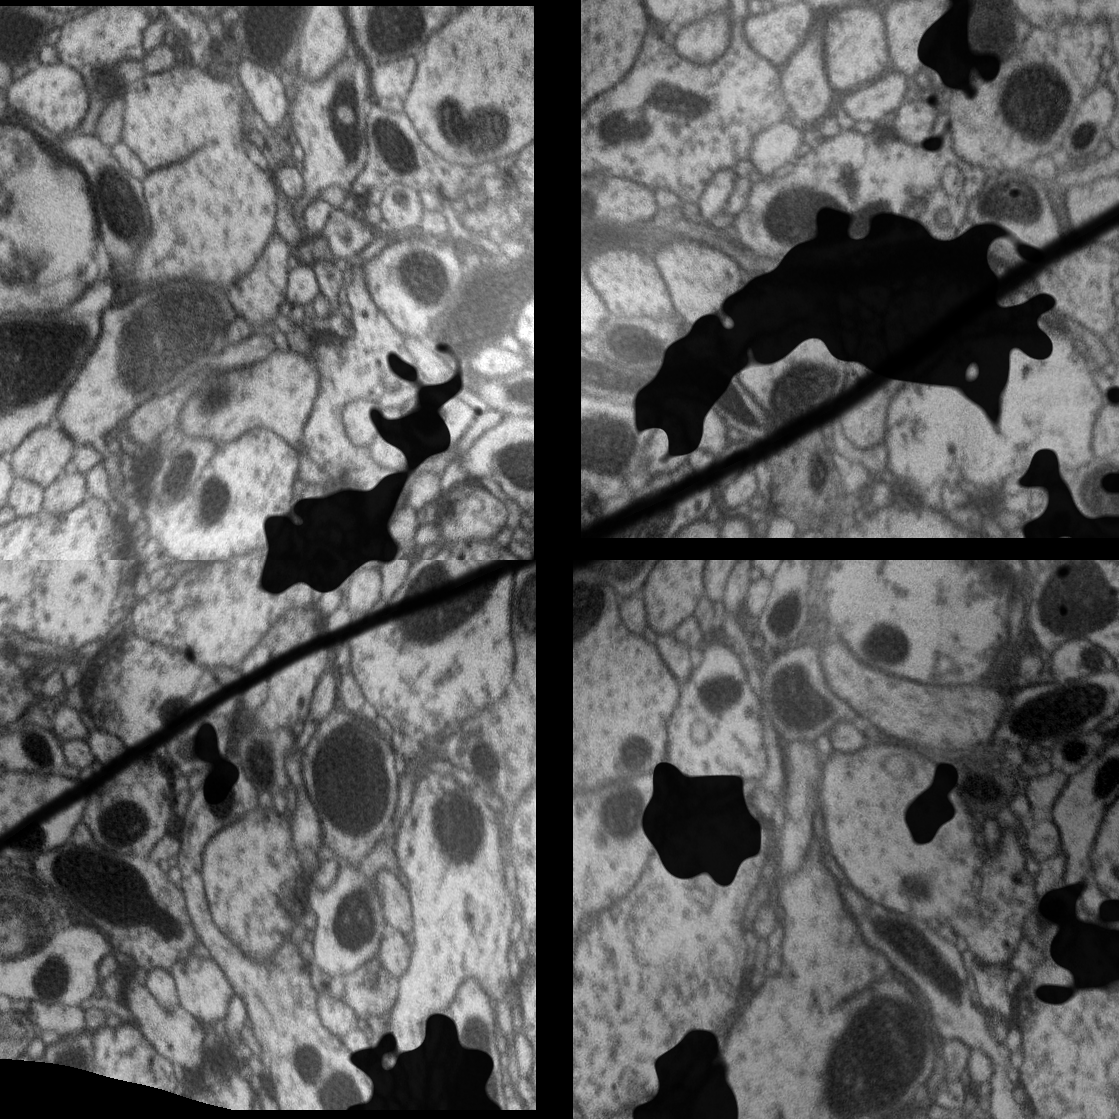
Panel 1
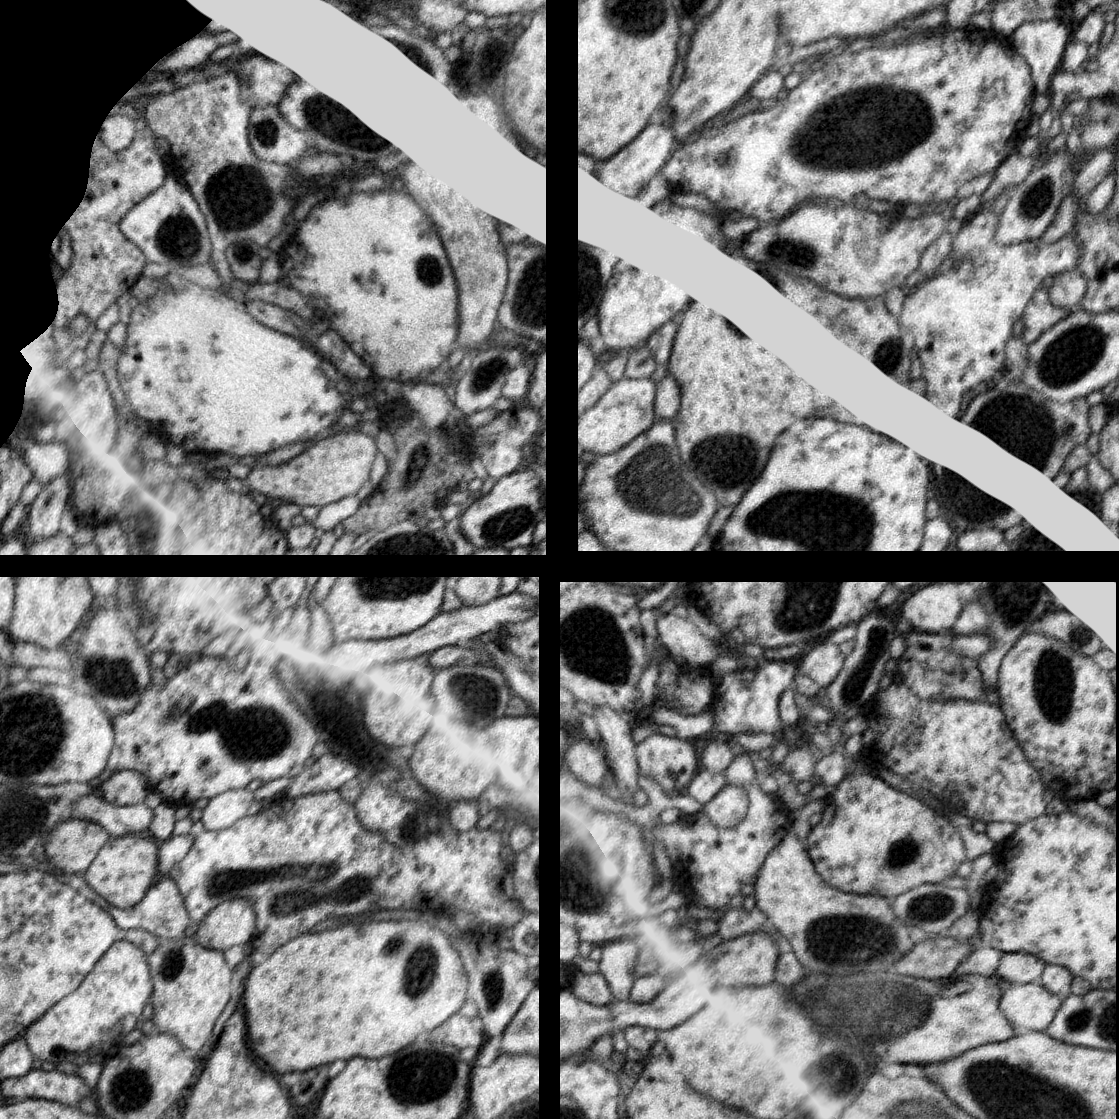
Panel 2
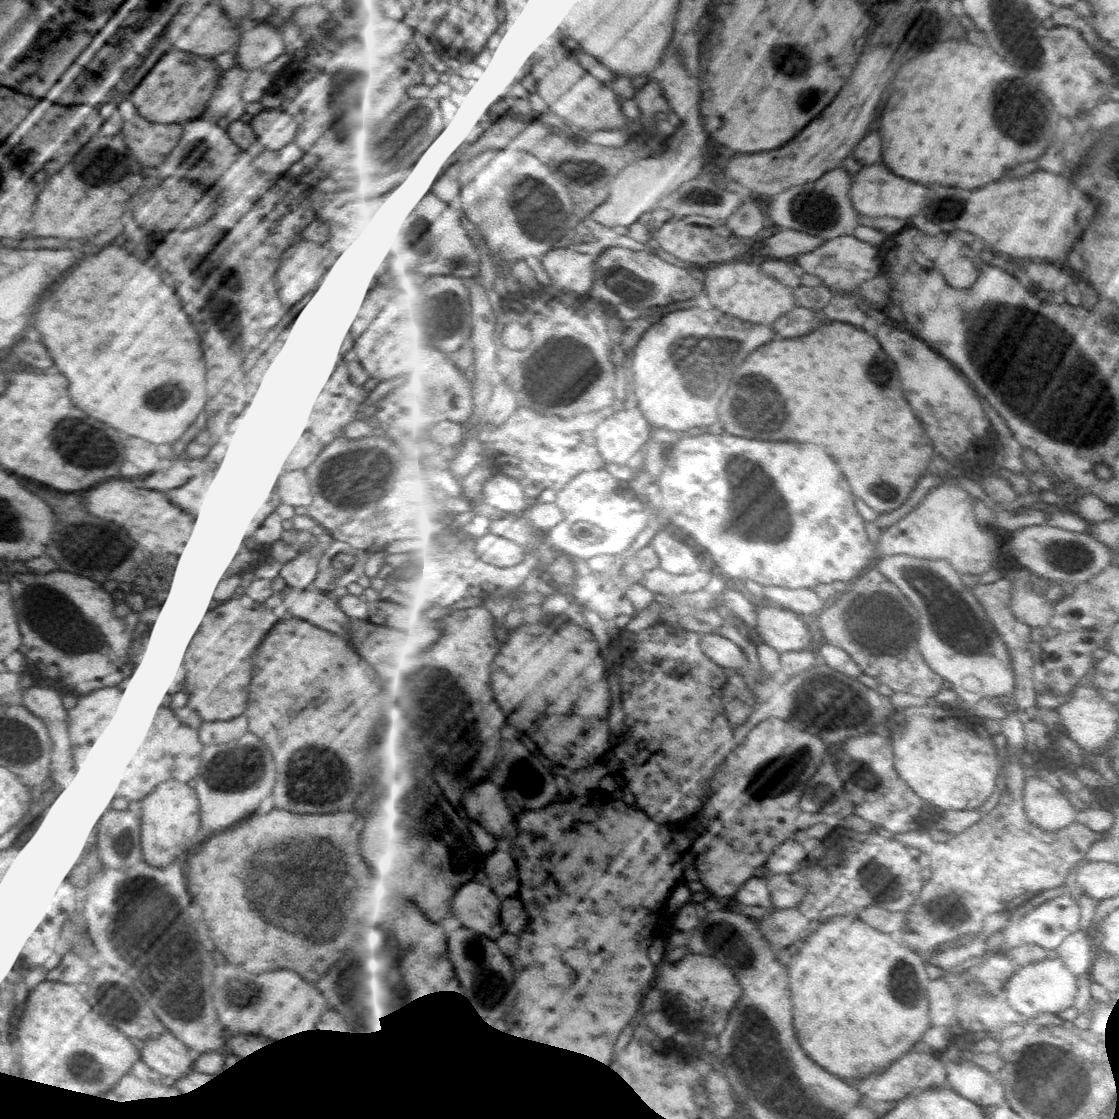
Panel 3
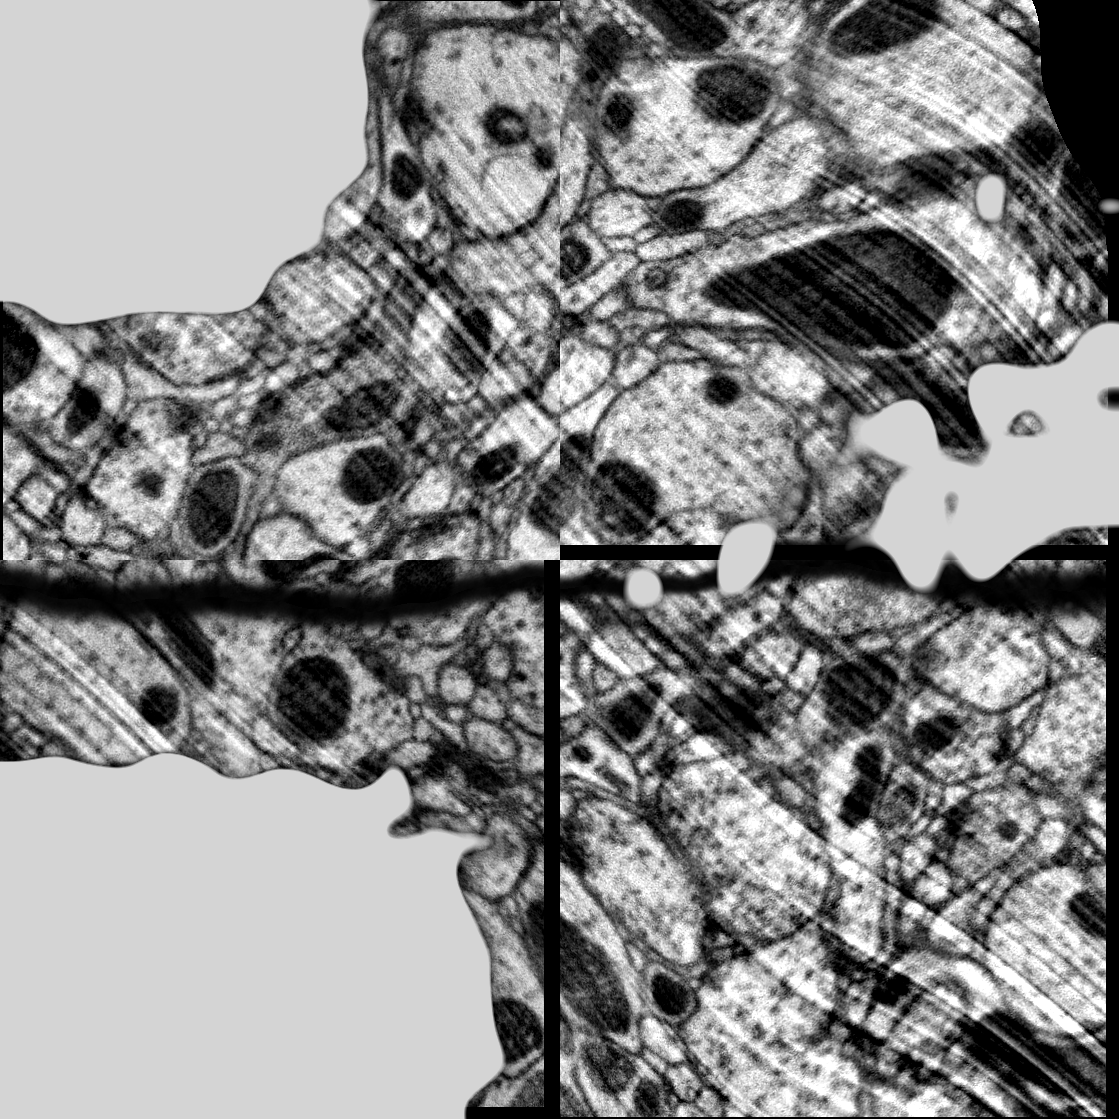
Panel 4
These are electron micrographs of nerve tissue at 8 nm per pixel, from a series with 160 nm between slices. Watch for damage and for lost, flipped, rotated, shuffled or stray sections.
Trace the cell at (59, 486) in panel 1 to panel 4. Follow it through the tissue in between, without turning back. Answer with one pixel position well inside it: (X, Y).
(682, 1080)

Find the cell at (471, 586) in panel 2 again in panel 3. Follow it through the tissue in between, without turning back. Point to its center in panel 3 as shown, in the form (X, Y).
(573, 271)

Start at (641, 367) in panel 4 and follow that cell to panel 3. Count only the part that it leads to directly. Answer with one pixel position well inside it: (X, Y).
(799, 320)

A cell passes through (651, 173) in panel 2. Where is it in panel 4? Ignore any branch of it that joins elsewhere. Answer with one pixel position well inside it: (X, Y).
(617, 212)

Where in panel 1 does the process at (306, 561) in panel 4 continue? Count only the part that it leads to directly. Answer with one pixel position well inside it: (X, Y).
(697, 275)

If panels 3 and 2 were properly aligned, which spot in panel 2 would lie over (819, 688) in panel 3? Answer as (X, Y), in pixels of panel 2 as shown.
(993, 590)

